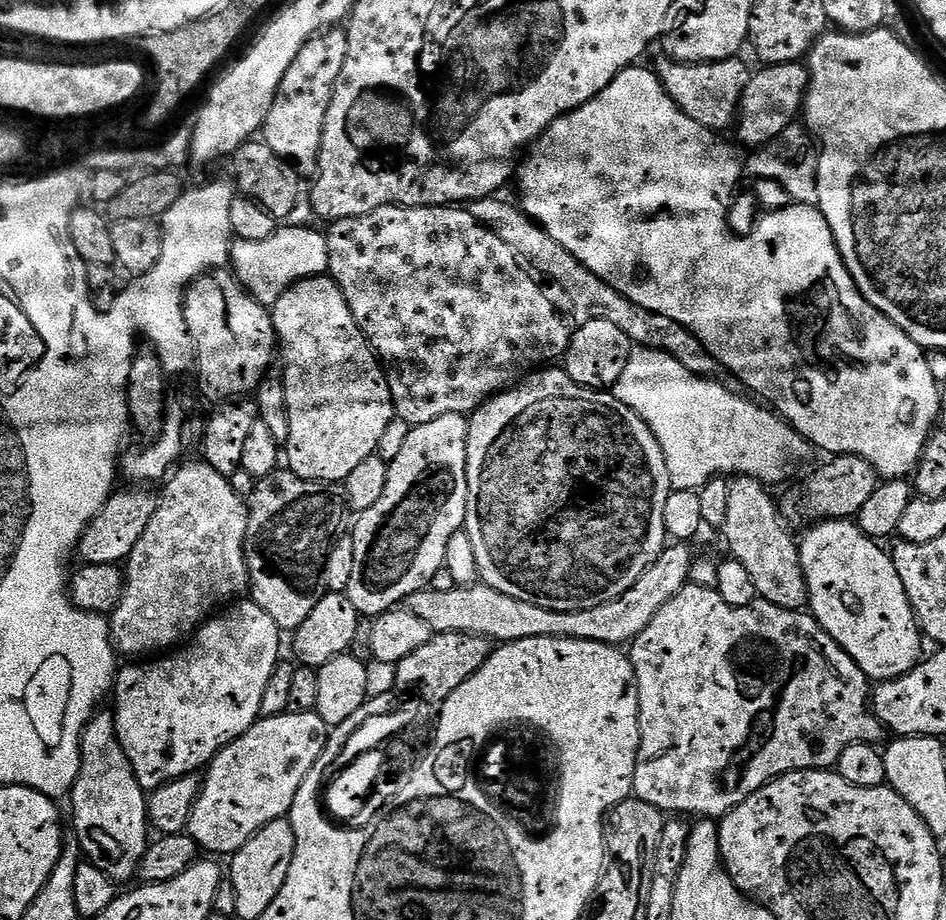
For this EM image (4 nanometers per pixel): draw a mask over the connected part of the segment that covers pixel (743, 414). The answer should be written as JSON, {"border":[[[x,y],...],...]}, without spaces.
{"border":[[[636,348],[626,362],[626,370],[622,370],[622,378],[614,385],[614,395],[650,426],[658,446],[662,446],[666,470],[672,475],[672,486],[677,492],[696,492],[698,486],[716,476],[748,476],[765,486],[773,486],[794,475],[814,453],[813,445],[775,411],[761,406],[747,395],[731,392],[719,380],[703,380],[701,376],[690,374],[682,362],[670,358],[665,352]]]}

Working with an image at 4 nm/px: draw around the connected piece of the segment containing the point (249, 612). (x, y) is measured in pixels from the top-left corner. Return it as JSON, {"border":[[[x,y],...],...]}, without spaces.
{"border":[[[236,602],[209,618],[183,646],[147,662],[125,663],[128,665],[117,671],[114,677],[116,733],[144,789],[160,788],[171,780],[207,769],[212,759],[253,723],[254,714],[262,706],[262,694],[266,694],[266,682],[270,682],[270,674],[274,674],[282,660],[280,636],[282,629],[278,622],[262,606]]]}

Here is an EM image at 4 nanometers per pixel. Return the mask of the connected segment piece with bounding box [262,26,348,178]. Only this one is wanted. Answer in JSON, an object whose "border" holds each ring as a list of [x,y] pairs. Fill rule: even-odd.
{"border":[[[340,26],[329,28],[307,40],[302,50],[298,50],[294,62],[290,62],[290,70],[286,70],[278,86],[278,94],[264,119],[263,143],[291,164],[302,178],[311,177],[320,163],[326,110],[330,110],[334,86],[342,74],[342,62],[346,62],[347,45],[348,33]]]}

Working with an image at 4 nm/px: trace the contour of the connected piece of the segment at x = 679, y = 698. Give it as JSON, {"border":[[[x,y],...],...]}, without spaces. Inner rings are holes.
{"border":[[[687,583],[677,596],[670,598],[670,602],[662,606],[662,610],[658,610],[658,614],[654,614],[650,626],[646,626],[646,630],[642,630],[642,634],[638,634],[632,641],[630,659],[636,675],[640,711],[640,745],[634,766],[632,790],[635,799],[650,802],[650,806],[665,814],[683,814],[685,817],[692,816],[691,818],[723,818],[733,808],[746,802],[750,794],[754,794],[772,780],[785,776],[787,772],[831,769],[838,762],[842,750],[846,750],[846,746],[879,745],[880,739],[886,736],[885,727],[870,707],[868,675],[852,661],[846,650],[838,646],[838,642],[834,642],[834,638],[830,638],[830,634],[826,634],[823,626],[804,610],[786,610],[759,598],[746,606],[730,606],[715,588]]]}

